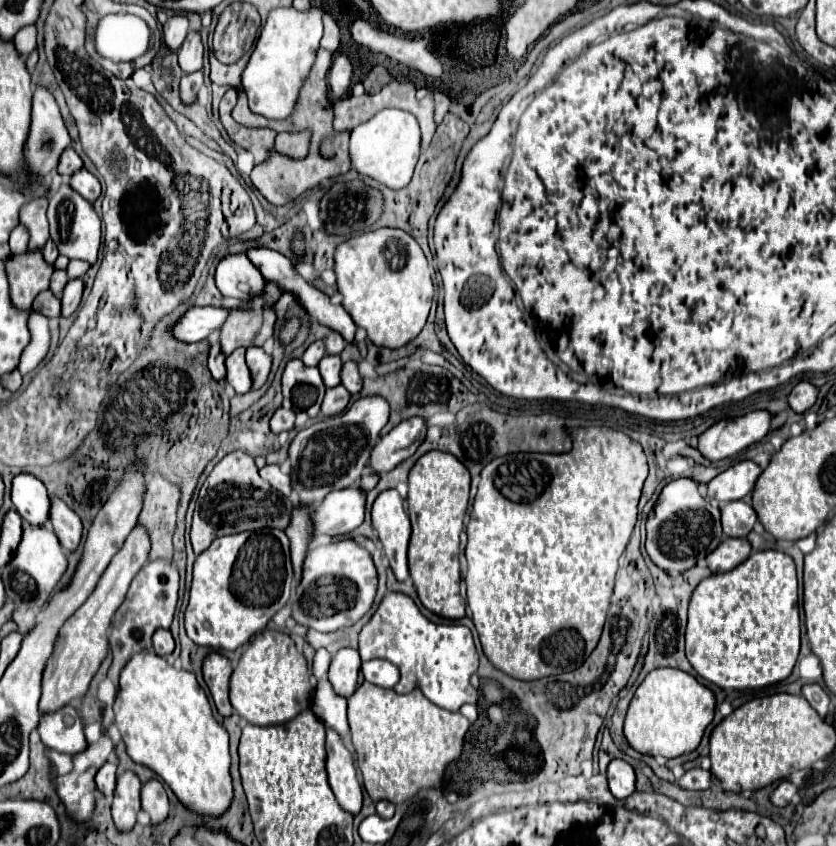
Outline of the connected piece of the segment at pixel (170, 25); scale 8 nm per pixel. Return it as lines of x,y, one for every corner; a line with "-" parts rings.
173,15
169,17
169,21
163,25
163,45
169,51
179,51
179,47
185,41
185,35
189,31
189,23
185,19
185,15

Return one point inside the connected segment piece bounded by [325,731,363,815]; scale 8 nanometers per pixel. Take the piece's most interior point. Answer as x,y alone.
342,774

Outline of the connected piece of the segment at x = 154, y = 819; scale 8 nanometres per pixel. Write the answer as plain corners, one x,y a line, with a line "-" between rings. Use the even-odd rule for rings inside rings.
149,781
141,787
141,807
149,813
151,825
161,825
169,815
169,799
159,781

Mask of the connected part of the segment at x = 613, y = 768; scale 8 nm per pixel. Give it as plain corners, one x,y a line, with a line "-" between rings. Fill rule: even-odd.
613,759
607,767
609,789
617,799
625,799
635,791
635,771
625,759

